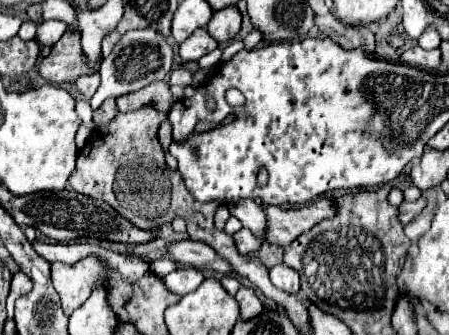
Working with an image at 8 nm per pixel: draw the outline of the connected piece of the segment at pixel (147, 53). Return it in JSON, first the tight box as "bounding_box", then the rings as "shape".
{"bounding_box":[91,29,173,111],"shape":[[[137,29],[137,31],[129,31],[127,35],[123,35],[123,39],[113,47],[111,55],[103,59],[99,75],[101,75],[101,85],[97,89],[97,93],[91,97],[91,109],[97,111],[101,107],[101,103],[109,97],[119,97],[131,91],[137,91],[149,83],[155,81],[163,81],[169,71],[171,71],[171,63],[173,63],[173,51],[171,45],[157,33],[151,29]]]}

